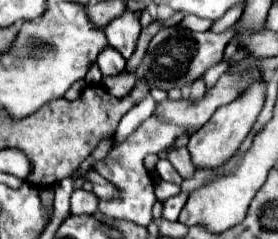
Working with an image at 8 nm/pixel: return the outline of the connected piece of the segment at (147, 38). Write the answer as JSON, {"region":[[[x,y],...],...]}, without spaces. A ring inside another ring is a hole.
{"region":[[[155,21],[141,31],[137,41],[136,50],[131,58],[129,58],[129,64],[127,64],[127,68],[129,68],[129,70],[137,70],[137,66],[139,66],[139,62],[142,61],[149,42],[151,41],[153,36],[157,34],[160,28],[161,24],[159,23],[159,21]]]}

